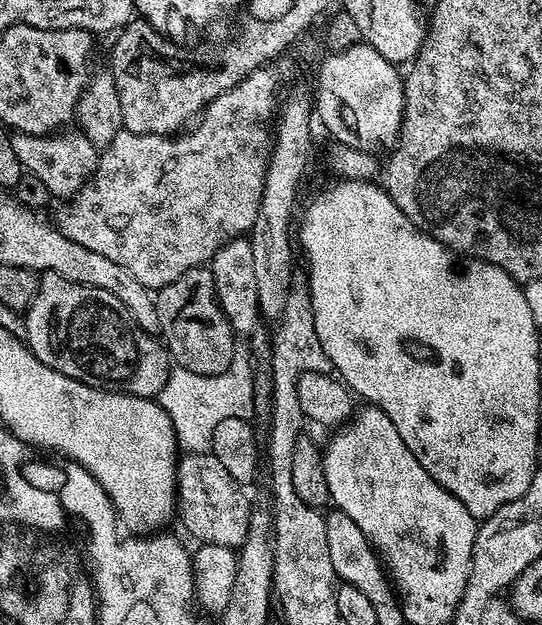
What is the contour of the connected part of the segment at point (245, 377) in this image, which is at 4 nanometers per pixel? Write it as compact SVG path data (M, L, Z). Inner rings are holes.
M237 346L230 366L217 376L194 374L179 366L168 369L166 386L162 386L158 402L174 426L177 445L188 454L204 454L211 449L214 429L225 418L248 420L254 413L254 361L249 349Z

